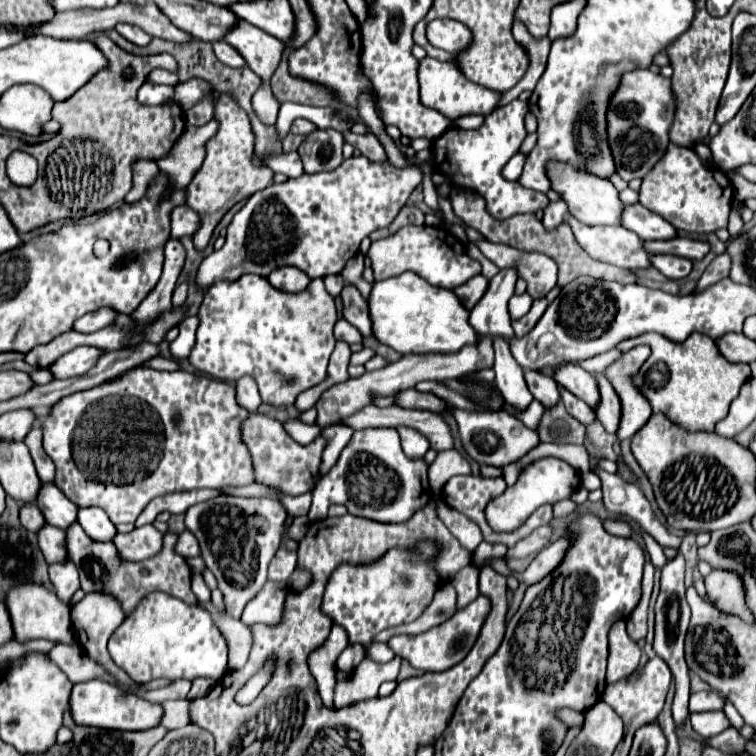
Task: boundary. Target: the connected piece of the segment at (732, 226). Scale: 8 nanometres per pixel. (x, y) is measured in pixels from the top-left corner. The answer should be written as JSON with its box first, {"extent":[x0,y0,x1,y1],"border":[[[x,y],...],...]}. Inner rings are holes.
{"extent":[728,202,744,236],"border":[[[740,202],[740,206],[734,206],[732,208],[732,212],[730,212],[730,224],[728,224],[728,232],[732,234],[732,236],[738,236],[740,234],[740,230],[742,230],[742,226],[744,226],[744,222],[742,222],[742,216],[740,216],[740,208],[742,208],[744,204]]]}

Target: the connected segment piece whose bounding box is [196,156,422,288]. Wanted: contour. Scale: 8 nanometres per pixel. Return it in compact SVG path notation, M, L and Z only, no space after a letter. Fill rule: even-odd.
M352 156L332 172L320 174L302 174L300 178L290 178L284 184L272 184L256 194L252 194L246 206L232 218L228 226L226 244L212 252L200 264L196 282L202 288L208 288L216 278L234 280L242 274L260 274L268 276L272 268L292 264L304 270L312 280L324 278L328 274L340 274L350 258L358 254L360 242L374 230L388 226L396 214L406 204L412 190L422 182L422 172L416 168L396 168L390 162L374 164L364 156Z

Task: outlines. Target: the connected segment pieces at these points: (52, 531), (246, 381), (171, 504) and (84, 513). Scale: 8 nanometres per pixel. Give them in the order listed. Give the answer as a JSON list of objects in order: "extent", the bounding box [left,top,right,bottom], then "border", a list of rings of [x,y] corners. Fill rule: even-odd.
[{"extent":[38,524,68,564],"border":[[[46,524],[44,532],[38,532],[38,544],[48,564],[62,564],[68,560],[66,532],[60,532],[60,528],[52,528],[50,524]]]},{"extent":[236,376,262,412],"border":[[[244,376],[244,378],[240,378],[238,382],[236,382],[236,396],[238,396],[238,400],[240,400],[240,406],[244,406],[244,408],[248,408],[250,412],[256,412],[256,408],[262,404],[262,400],[260,400],[260,394],[258,394],[258,386],[256,386],[256,382],[252,380],[252,378],[248,378],[248,376]]]},{"extent":[136,489,224,526],"border":[[[197,489],[188,492],[176,492],[172,496],[162,496],[152,500],[152,504],[148,504],[148,508],[138,516],[136,526],[144,526],[144,524],[152,524],[156,520],[156,516],[164,510],[168,510],[170,514],[184,514],[190,506],[200,504],[200,502],[208,502],[216,496],[224,496],[224,492],[218,489]]]},{"extent":[78,508,116,542],"border":[[[100,508],[78,510],[78,524],[92,540],[98,540],[98,542],[110,542],[116,536],[116,526]]]}]

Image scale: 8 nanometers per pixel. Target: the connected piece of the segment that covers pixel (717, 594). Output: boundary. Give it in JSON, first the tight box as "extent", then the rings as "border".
{"extent":[704,570,754,622],"border":[[[712,570],[704,578],[704,584],[706,584],[708,594],[712,596],[714,602],[718,602],[718,608],[722,612],[738,614],[740,618],[744,618],[744,622],[752,622],[754,620],[754,614],[744,604],[742,584],[740,584],[740,580],[736,580],[736,576],[732,576],[730,572]]]}

